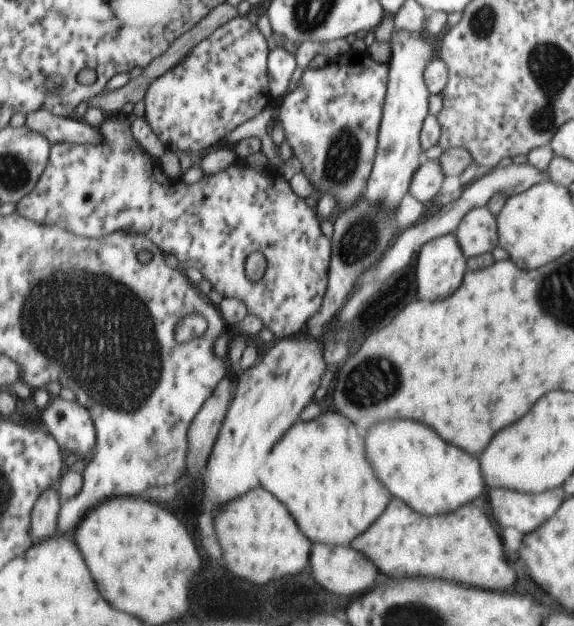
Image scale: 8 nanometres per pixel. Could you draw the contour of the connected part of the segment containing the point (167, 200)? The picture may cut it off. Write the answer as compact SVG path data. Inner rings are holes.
M108 116L106 120L98 127L103 135L103 143L87 144L87 143L58 143L51 147L50 158L47 163L46 170L43 171L42 177L37 183L37 187L29 195L26 195L21 202L17 204L17 211L23 217L29 217L37 223L43 225L49 225L53 227L59 219L63 223L65 220L65 229L67 231L75 232L75 235L87 235L87 237L107 237L113 231L125 231L125 229L131 229L129 233L135 233L135 235L145 235L147 239L151 239L165 255L175 255L180 263L180 269L191 269L194 267L198 269L200 273L208 279L211 287L215 289L219 294L224 297L237 297L241 301L245 301L249 314L259 315L267 327L275 335L275 340L281 340L283 338L293 338L293 335L297 335L310 319L319 313L321 309L321 299L323 299L323 293L325 293L325 285L327 285L327 267L329 267L329 259L331 259L331 245L329 245L329 239L319 231L319 214L315 208L310 208L305 199L299 197L290 181L284 179L282 175L276 171L276 168L271 169L259 169L259 167L251 167L251 165L238 161L229 165L225 171L219 171L213 175L204 175L201 181L197 183L187 183L183 178L171 178L165 174L163 168L159 164L159 160L155 158L151 153L148 153L141 143L136 139L132 131L132 123L129 124L126 120L118 119L117 116ZM261 251L265 253L265 257L268 261L267 273L259 284L255 284L247 277L247 259L250 253Z

